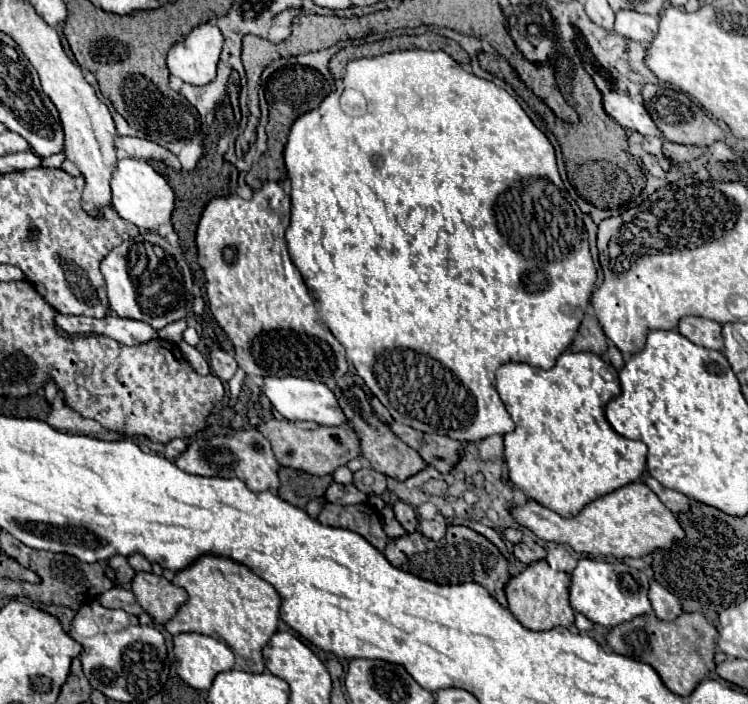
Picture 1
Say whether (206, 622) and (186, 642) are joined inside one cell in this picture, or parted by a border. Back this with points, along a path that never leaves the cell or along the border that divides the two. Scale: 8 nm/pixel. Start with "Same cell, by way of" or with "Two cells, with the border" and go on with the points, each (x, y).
Two cells, with the border (171, 637), (182, 632), (199, 632), (219, 638), (234, 653), (236, 666)

